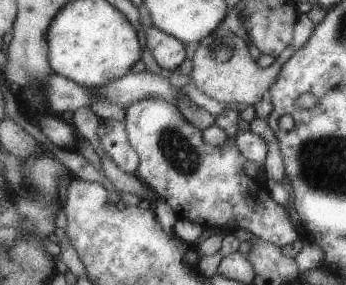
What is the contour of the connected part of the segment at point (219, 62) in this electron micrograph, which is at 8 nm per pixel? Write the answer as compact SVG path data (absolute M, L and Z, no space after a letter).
M221 23L213 33L198 41L193 52L190 79L198 91L219 103L246 103L253 106L257 101L271 97L269 87L275 83L279 69L276 58L265 68L259 66L251 59L245 38L236 36Z

